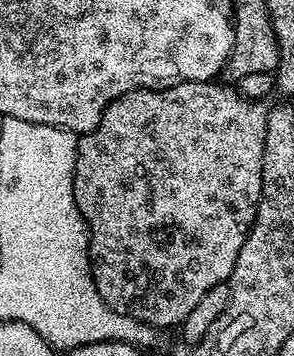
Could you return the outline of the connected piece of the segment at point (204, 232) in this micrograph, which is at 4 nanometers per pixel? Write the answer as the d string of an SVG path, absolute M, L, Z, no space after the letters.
M190 80L184 84L174 84L172 88L138 88L132 92L127 92L121 98L117 98L108 106L101 114L101 122L97 122L97 126L92 132L84 132L78 137L75 145L75 201L79 204L81 214L87 223L87 231L89 233L89 255L91 258L91 274L95 277L95 285L101 294L101 298L107 305L117 314L128 316L134 320L139 320L143 324L149 324L156 330L162 328L171 328L182 325L183 319L189 314L189 310L193 310L193 306L197 306L197 302L201 302L201 298L205 298L205 294L209 294L209 290L213 290L213 286L225 284L230 281L231 271L237 262L237 254L241 254L241 246L245 242L245 238L251 229L251 223L255 220L257 214L257 206L261 198L261 190L263 189L263 155L265 154L265 126L267 125L268 105L262 100L249 100L241 95L238 87L231 86L226 88L220 82L212 82L210 80Z

